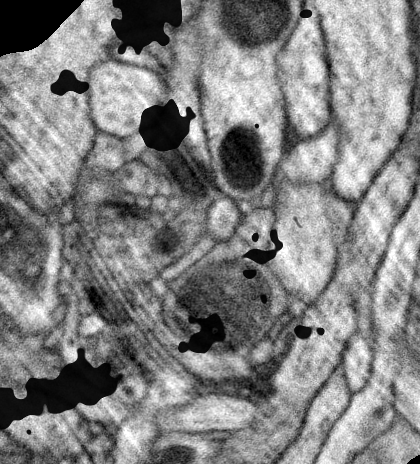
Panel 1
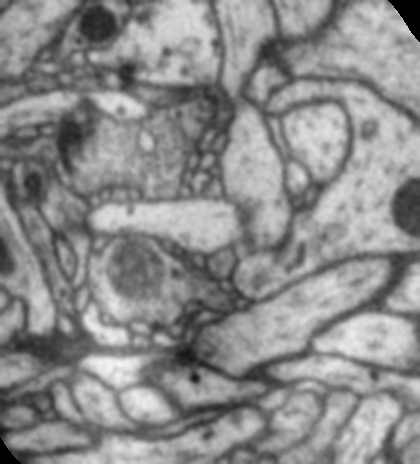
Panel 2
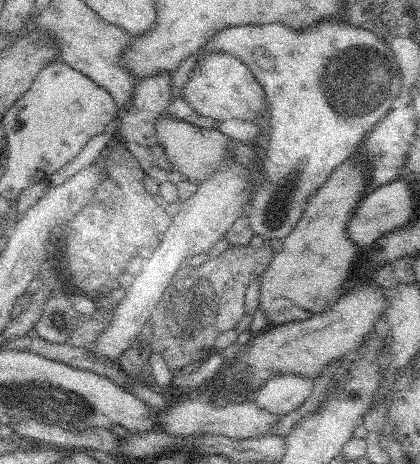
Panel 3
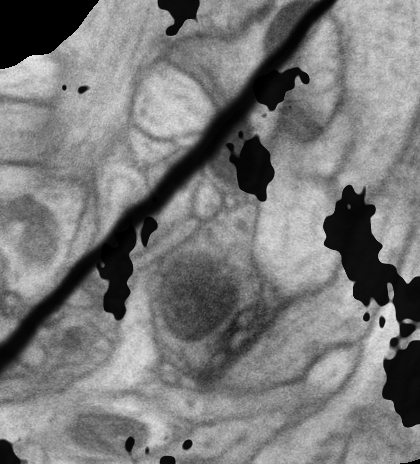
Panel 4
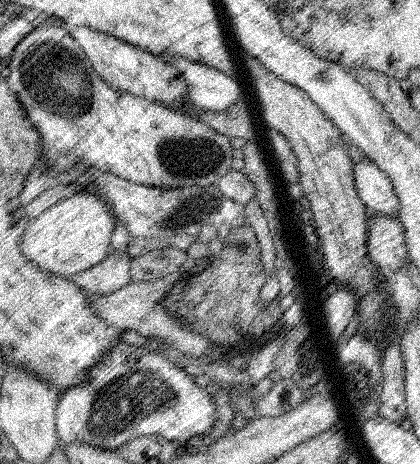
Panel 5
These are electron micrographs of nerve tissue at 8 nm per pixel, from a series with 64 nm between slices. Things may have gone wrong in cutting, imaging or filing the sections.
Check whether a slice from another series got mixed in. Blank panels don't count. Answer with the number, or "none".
none

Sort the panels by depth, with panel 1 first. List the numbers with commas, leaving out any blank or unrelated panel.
1, 5, 4, 3, 2

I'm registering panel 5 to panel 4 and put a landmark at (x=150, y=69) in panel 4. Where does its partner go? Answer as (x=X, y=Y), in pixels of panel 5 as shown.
(x=28, y=240)

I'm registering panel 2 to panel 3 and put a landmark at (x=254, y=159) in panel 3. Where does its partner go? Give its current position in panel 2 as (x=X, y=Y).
(x=285, y=204)

